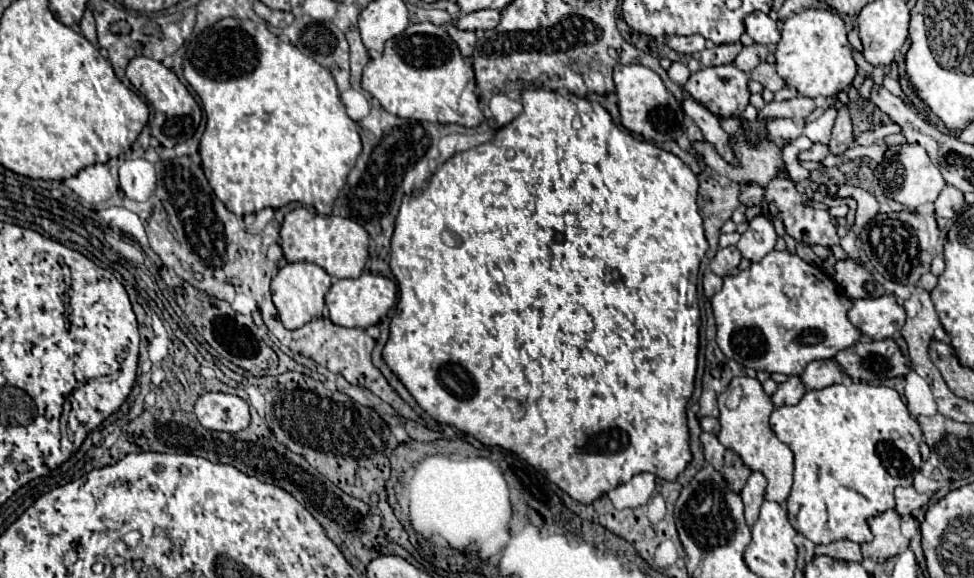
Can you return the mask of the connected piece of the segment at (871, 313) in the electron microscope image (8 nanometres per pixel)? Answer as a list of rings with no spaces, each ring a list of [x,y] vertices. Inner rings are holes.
[[[883,294],[879,298],[861,298],[853,302],[849,320],[873,340],[891,338],[891,334],[899,332],[905,324],[905,308],[893,294]]]

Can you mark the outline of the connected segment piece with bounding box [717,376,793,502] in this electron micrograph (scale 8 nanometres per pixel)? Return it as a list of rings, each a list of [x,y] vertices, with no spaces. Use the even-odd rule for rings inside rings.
[[[737,376],[731,380],[727,392],[723,392],[719,398],[721,432],[717,436],[719,436],[719,442],[725,448],[731,448],[733,452],[737,452],[751,470],[759,470],[767,476],[769,484],[767,484],[765,500],[785,502],[791,492],[791,484],[793,484],[793,452],[787,444],[783,444],[773,434],[769,426],[769,416],[773,408],[775,406],[773,406],[771,396],[765,394],[757,378]]]

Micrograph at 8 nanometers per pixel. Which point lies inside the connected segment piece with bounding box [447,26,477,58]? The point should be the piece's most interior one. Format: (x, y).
(466, 41)

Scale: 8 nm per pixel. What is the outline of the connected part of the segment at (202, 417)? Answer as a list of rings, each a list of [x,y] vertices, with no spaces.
[[[207,392],[195,404],[195,416],[209,430],[239,432],[249,426],[249,406],[233,394]]]

